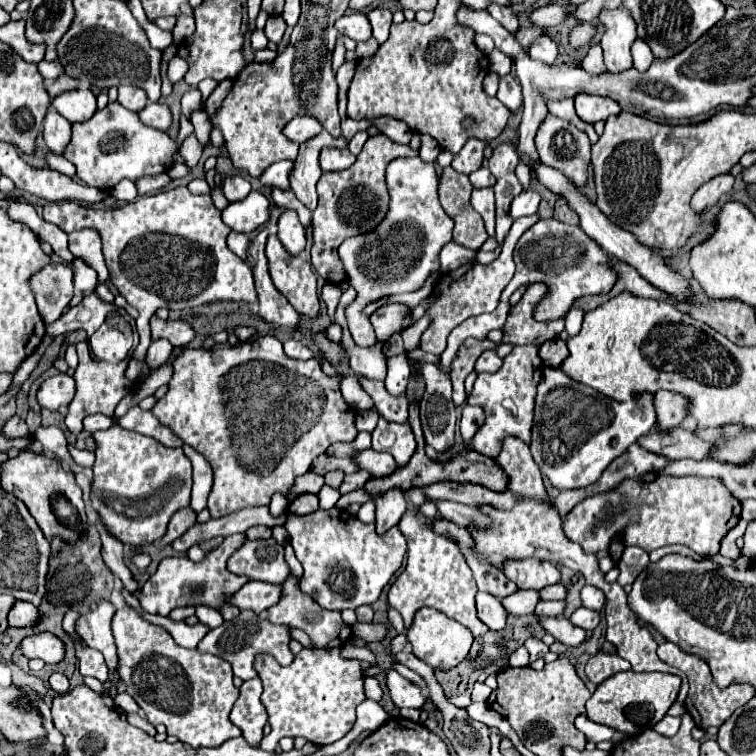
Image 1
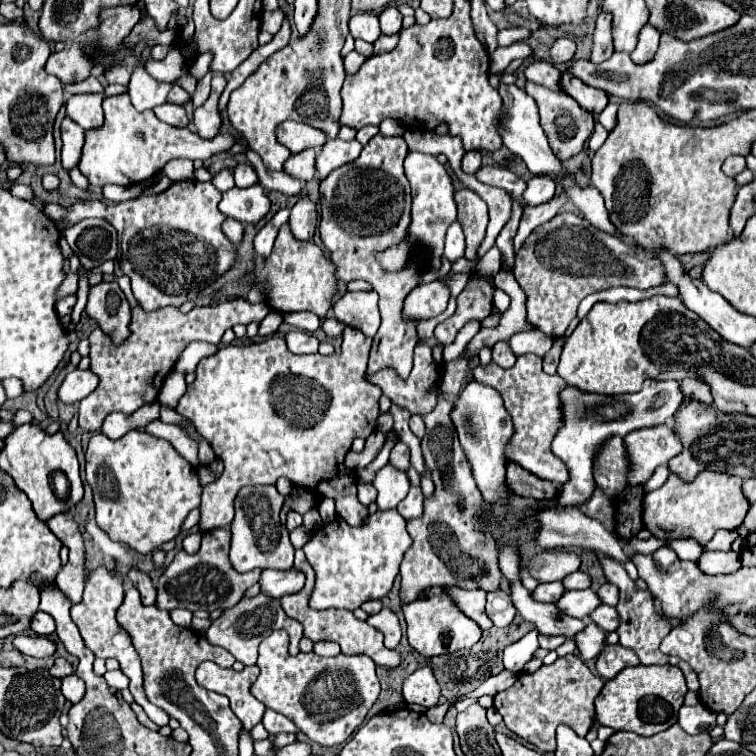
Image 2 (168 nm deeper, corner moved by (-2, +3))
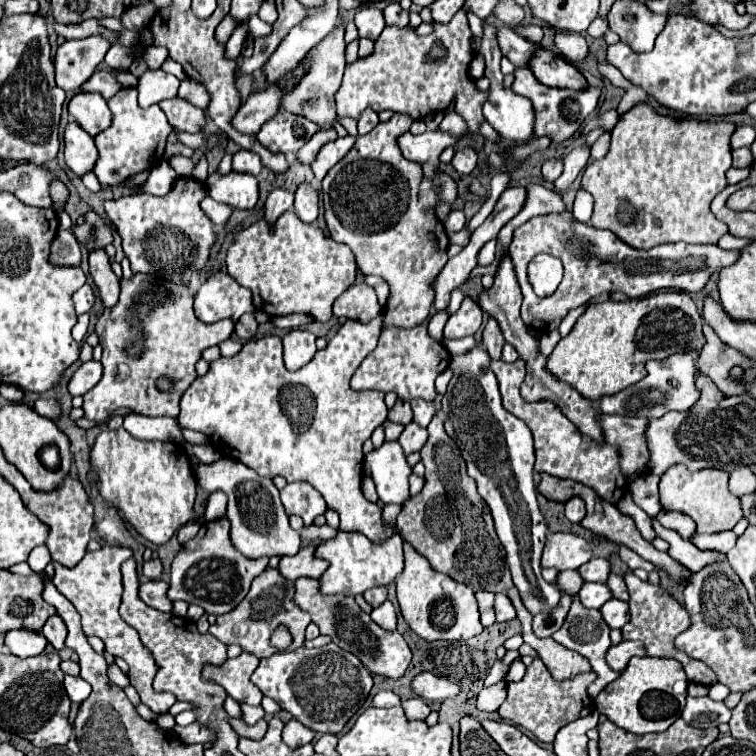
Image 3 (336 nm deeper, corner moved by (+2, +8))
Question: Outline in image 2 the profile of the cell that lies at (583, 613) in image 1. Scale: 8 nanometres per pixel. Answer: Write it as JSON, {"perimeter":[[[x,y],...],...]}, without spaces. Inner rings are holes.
{"perimeter":[[[605,604],[597,606],[595,612],[591,612],[589,620],[595,622],[595,624],[597,624],[601,630],[605,630],[605,632],[613,632],[613,630],[619,626],[617,610],[615,610],[613,606],[605,606]]]}

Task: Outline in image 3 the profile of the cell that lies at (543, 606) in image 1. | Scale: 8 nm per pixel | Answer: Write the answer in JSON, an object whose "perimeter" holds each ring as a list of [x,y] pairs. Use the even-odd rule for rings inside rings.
{"perimeter":[[[585,583],[577,595],[581,597],[585,607],[593,609],[601,609],[609,599],[613,599],[613,593],[603,583]]]}

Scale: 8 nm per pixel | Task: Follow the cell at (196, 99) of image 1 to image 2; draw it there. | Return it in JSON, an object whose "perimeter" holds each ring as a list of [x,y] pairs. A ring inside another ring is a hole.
{"perimeter":[[[207,52],[205,54],[200,54],[195,63],[189,67],[189,74],[193,76],[196,80],[200,80],[209,71],[209,64],[212,60],[212,54]]]}

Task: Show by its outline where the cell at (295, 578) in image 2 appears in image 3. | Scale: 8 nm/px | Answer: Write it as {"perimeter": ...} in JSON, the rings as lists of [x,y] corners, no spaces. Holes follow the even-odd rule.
{"perimeter":[[[317,543],[303,545],[297,555],[283,557],[279,563],[281,575],[291,581],[295,581],[299,577],[319,579],[319,575],[325,573],[325,567],[329,567],[329,563],[325,563],[325,559],[313,559],[313,547],[317,547]]]}

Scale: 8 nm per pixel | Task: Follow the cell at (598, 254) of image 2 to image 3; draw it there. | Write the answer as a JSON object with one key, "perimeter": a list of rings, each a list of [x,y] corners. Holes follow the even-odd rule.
{"perimeter":[[[571,211],[529,219],[525,225],[515,229],[509,247],[509,257],[513,259],[517,283],[523,291],[521,317],[527,327],[533,327],[541,333],[555,331],[571,309],[577,309],[591,297],[605,291],[623,291],[629,297],[647,297],[661,289],[701,293],[709,277],[721,267],[733,265],[739,255],[741,251],[725,251],[719,245],[687,243],[667,243],[657,245],[649,251],[639,251],[621,243],[621,239],[617,239],[611,231],[595,229],[587,223],[575,221]],[[537,253],[549,253],[553,257],[559,257],[565,267],[563,283],[551,297],[545,299],[539,299],[527,281],[527,265]]]}

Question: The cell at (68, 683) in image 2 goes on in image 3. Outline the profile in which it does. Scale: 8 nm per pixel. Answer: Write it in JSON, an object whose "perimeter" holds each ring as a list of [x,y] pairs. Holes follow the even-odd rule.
{"perimeter":[[[65,675],[65,689],[69,699],[75,703],[83,703],[91,693],[91,685],[87,681],[83,681],[81,677],[71,677],[71,675]]]}

